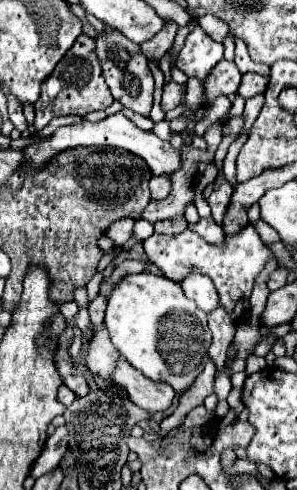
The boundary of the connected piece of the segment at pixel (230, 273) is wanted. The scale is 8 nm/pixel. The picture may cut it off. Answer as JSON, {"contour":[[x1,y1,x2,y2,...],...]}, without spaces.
{"contour":[[252,225,244,227,242,235,228,235,224,249,208,245,192,229,186,229,176,237,166,237,166,235,154,233,142,245,144,245,146,257,150,259,150,263,154,263,164,273,164,277,168,277,170,281,176,281,176,283,182,281,182,275,188,275,194,267,198,271,202,271,204,275,208,275,218,289,220,303,232,315,232,319,240,319,248,313,248,299,250,299,254,281,266,263,275,258,271,250,263,244]]}

